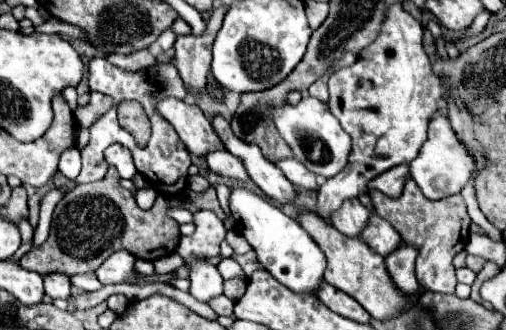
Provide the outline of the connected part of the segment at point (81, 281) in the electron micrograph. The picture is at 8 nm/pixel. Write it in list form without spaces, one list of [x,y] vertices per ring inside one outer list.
[[[85,273],[85,275],[73,275],[69,277],[71,285],[83,289],[83,291],[99,291],[103,285],[99,283],[99,279],[95,277],[95,273]]]

